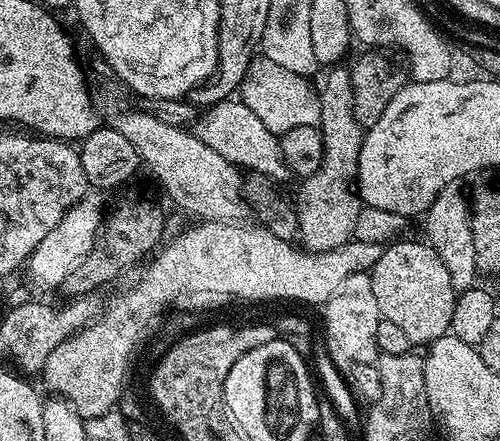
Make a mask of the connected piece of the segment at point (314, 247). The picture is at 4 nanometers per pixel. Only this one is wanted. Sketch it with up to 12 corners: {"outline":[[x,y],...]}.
{"outline":[[352,74],[318,88],[324,157],[294,196],[298,240],[334,251],[354,237],[365,129]]}

